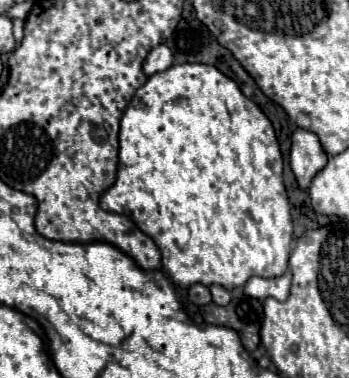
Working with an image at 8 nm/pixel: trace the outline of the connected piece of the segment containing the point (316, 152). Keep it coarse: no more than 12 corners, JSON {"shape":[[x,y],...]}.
{"shape":[[292,132],[290,168],[310,186],[328,156],[314,132]]}

